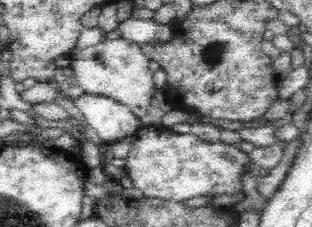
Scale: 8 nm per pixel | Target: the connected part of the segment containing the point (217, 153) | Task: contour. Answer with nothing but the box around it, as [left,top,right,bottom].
[125,124,250,202]

